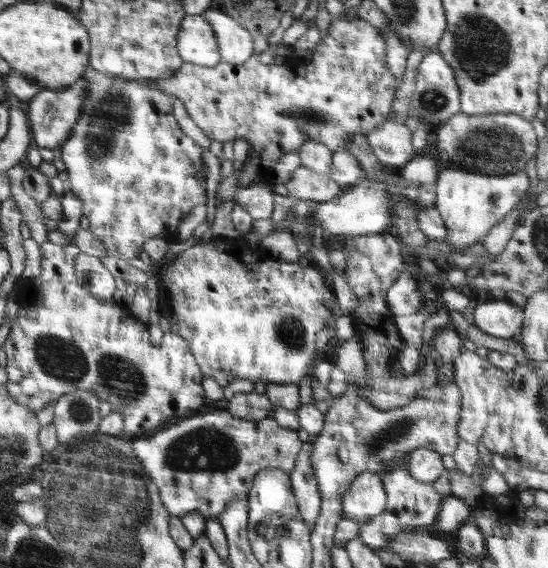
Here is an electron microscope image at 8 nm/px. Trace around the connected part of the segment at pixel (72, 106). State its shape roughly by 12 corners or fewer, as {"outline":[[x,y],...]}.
{"outline":[[87,85],[42,89],[28,101],[38,148],[60,149],[79,119]]}

